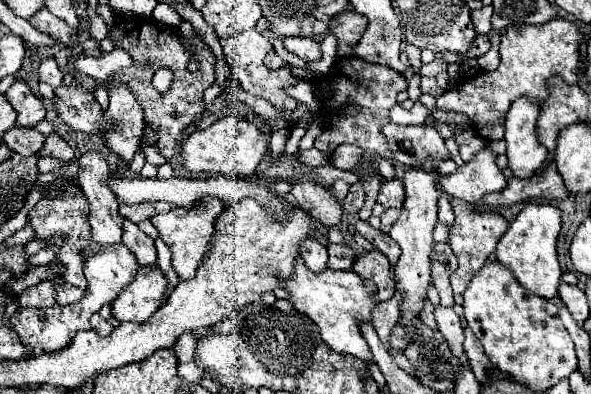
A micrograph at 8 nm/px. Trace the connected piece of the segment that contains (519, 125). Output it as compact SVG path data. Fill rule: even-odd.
M524 96L514 100L506 114L506 156L516 178L530 178L548 158L548 152L542 148L536 132L540 108L542 102L528 100L528 96Z

